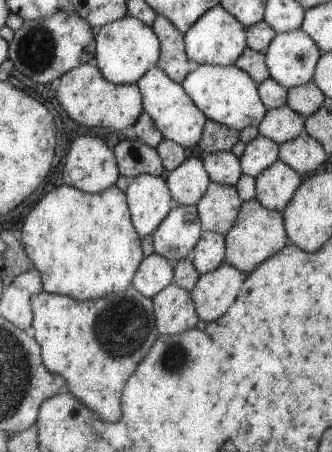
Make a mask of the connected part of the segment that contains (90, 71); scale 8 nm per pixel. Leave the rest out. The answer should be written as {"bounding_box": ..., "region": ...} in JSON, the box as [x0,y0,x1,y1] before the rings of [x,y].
{"bounding_box":[55,63,145,131],"region":[[[96,63],[78,65],[61,76],[55,95],[65,113],[85,127],[99,127],[109,131],[130,130],[145,111],[137,84],[115,85],[104,77]]]}

